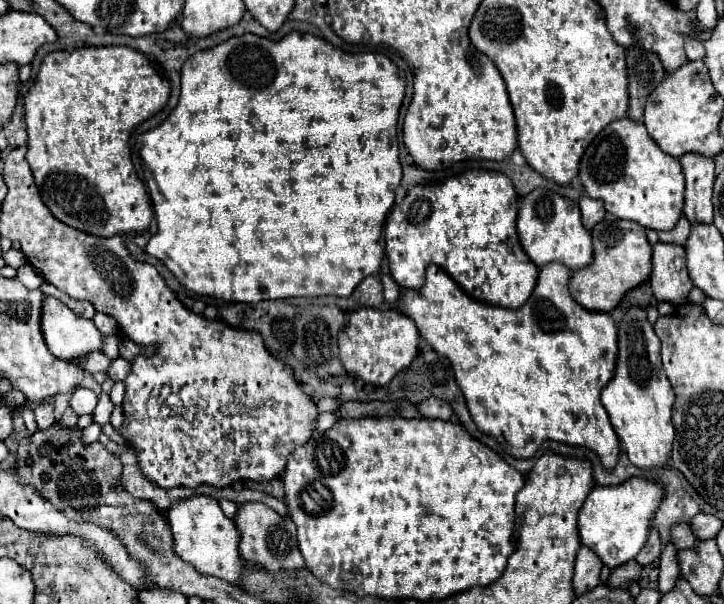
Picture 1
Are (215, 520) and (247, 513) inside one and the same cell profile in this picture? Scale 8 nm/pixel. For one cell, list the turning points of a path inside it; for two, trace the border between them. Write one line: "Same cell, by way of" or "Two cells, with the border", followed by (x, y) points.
Two cells, with the border (233, 519), (234, 524), (236, 525), (236, 528), (239, 532), (238, 548), (239, 553), (241, 554), (241, 557), (243, 559)

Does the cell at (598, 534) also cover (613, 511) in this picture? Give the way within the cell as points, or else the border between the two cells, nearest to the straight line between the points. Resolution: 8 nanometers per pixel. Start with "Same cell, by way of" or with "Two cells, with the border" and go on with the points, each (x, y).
Same cell, by way of (597, 527), (607, 527)

